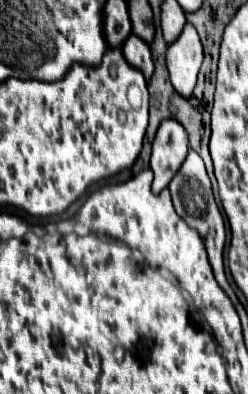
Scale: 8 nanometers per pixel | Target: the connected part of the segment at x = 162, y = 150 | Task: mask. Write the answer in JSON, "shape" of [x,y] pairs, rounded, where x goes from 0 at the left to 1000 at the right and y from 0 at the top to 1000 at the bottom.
{"shape":[[[657,305],[633,345],[617,355],[617,391],[609,391],[609,431],[625,437],[617,457],[617,492],[641,492],[657,477],[681,472],[714,431],[730,426],[738,406],[762,386],[762,355],[746,325],[706,305]]]}

